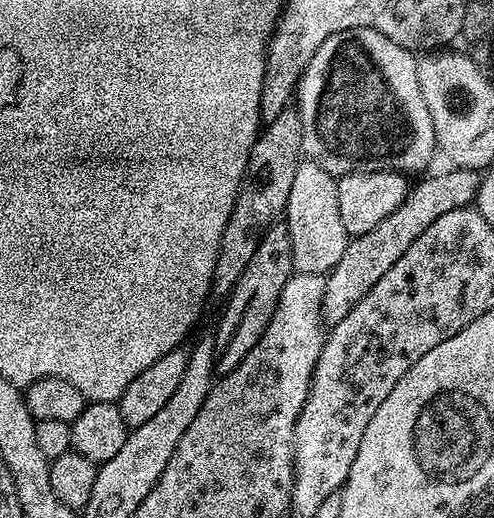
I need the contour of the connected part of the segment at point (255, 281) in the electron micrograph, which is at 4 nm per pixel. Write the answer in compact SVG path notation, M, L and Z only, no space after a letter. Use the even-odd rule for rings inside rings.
M276 223L268 231L264 231L264 239L260 239L260 247L248 259L248 267L244 267L244 275L236 279L234 290L225 298L226 306L222 309L222 318L215 335L214 372L221 375L231 373L235 367L256 347L260 335L264 335L264 327L268 327L268 319L272 319L272 311L276 311L276 303L280 299L280 291L284 291L284 283L294 276L292 263L292 243L288 239L285 224Z

